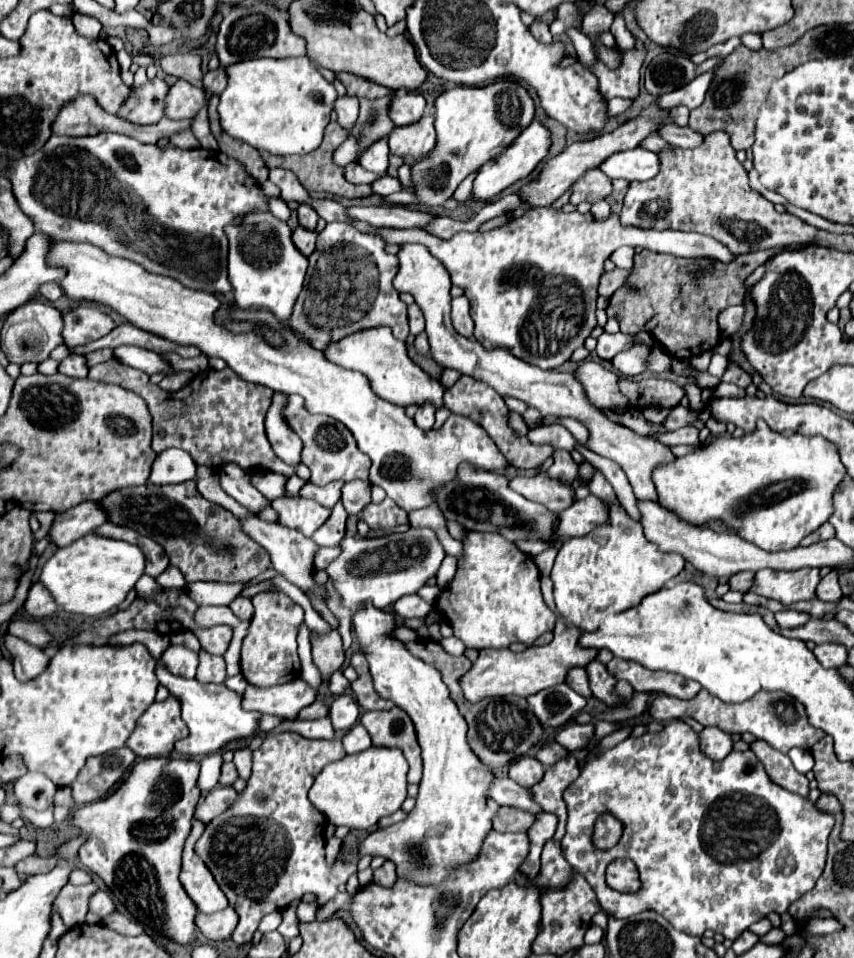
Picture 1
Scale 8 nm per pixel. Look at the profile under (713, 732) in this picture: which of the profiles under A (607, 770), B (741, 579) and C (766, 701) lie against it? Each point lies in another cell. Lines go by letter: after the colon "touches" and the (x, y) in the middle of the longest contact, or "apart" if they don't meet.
A: touches (707, 755)
B: apart
C: touches (718, 727)

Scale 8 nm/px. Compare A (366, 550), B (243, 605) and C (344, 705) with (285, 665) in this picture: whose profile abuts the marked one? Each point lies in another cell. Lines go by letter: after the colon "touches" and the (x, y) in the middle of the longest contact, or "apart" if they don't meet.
A: apart
B: touches (253, 609)
C: apart

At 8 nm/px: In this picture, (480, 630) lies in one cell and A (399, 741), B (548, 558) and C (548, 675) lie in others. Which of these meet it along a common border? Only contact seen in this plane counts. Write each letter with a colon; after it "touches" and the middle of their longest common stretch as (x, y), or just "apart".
A: apart
B: touches (537, 566)
C: touches (493, 648)

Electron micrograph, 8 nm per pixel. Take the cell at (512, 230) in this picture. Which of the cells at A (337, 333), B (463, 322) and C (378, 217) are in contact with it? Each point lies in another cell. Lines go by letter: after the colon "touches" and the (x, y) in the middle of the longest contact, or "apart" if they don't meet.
A: touches (367, 233)
B: touches (470, 313)
C: touches (387, 226)

